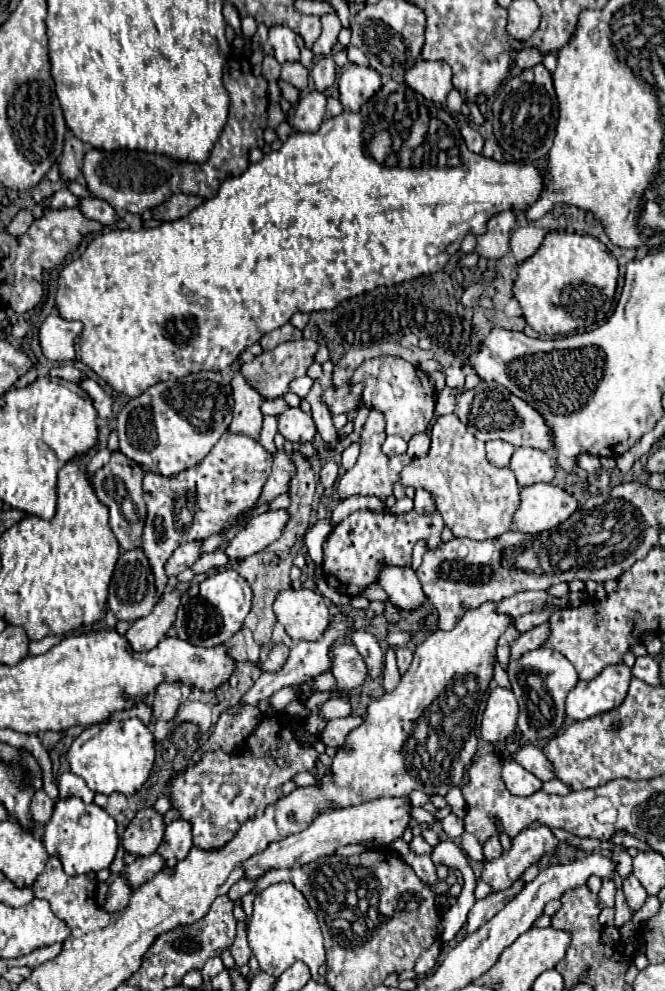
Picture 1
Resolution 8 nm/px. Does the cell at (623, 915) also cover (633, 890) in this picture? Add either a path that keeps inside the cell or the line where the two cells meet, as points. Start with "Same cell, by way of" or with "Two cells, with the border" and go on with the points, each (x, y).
Two cells, with the border (621, 888), (621, 890), (624, 892), (626, 903), (628, 904), (628, 907), (630, 908), (630, 911), (633, 914)

